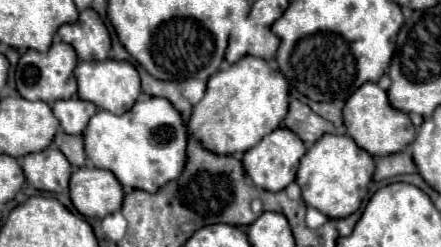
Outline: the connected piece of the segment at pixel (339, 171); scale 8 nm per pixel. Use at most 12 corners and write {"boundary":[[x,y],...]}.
{"boundary":[[324,134],[300,160],[302,200],[330,218],[360,208],[374,158]]}

